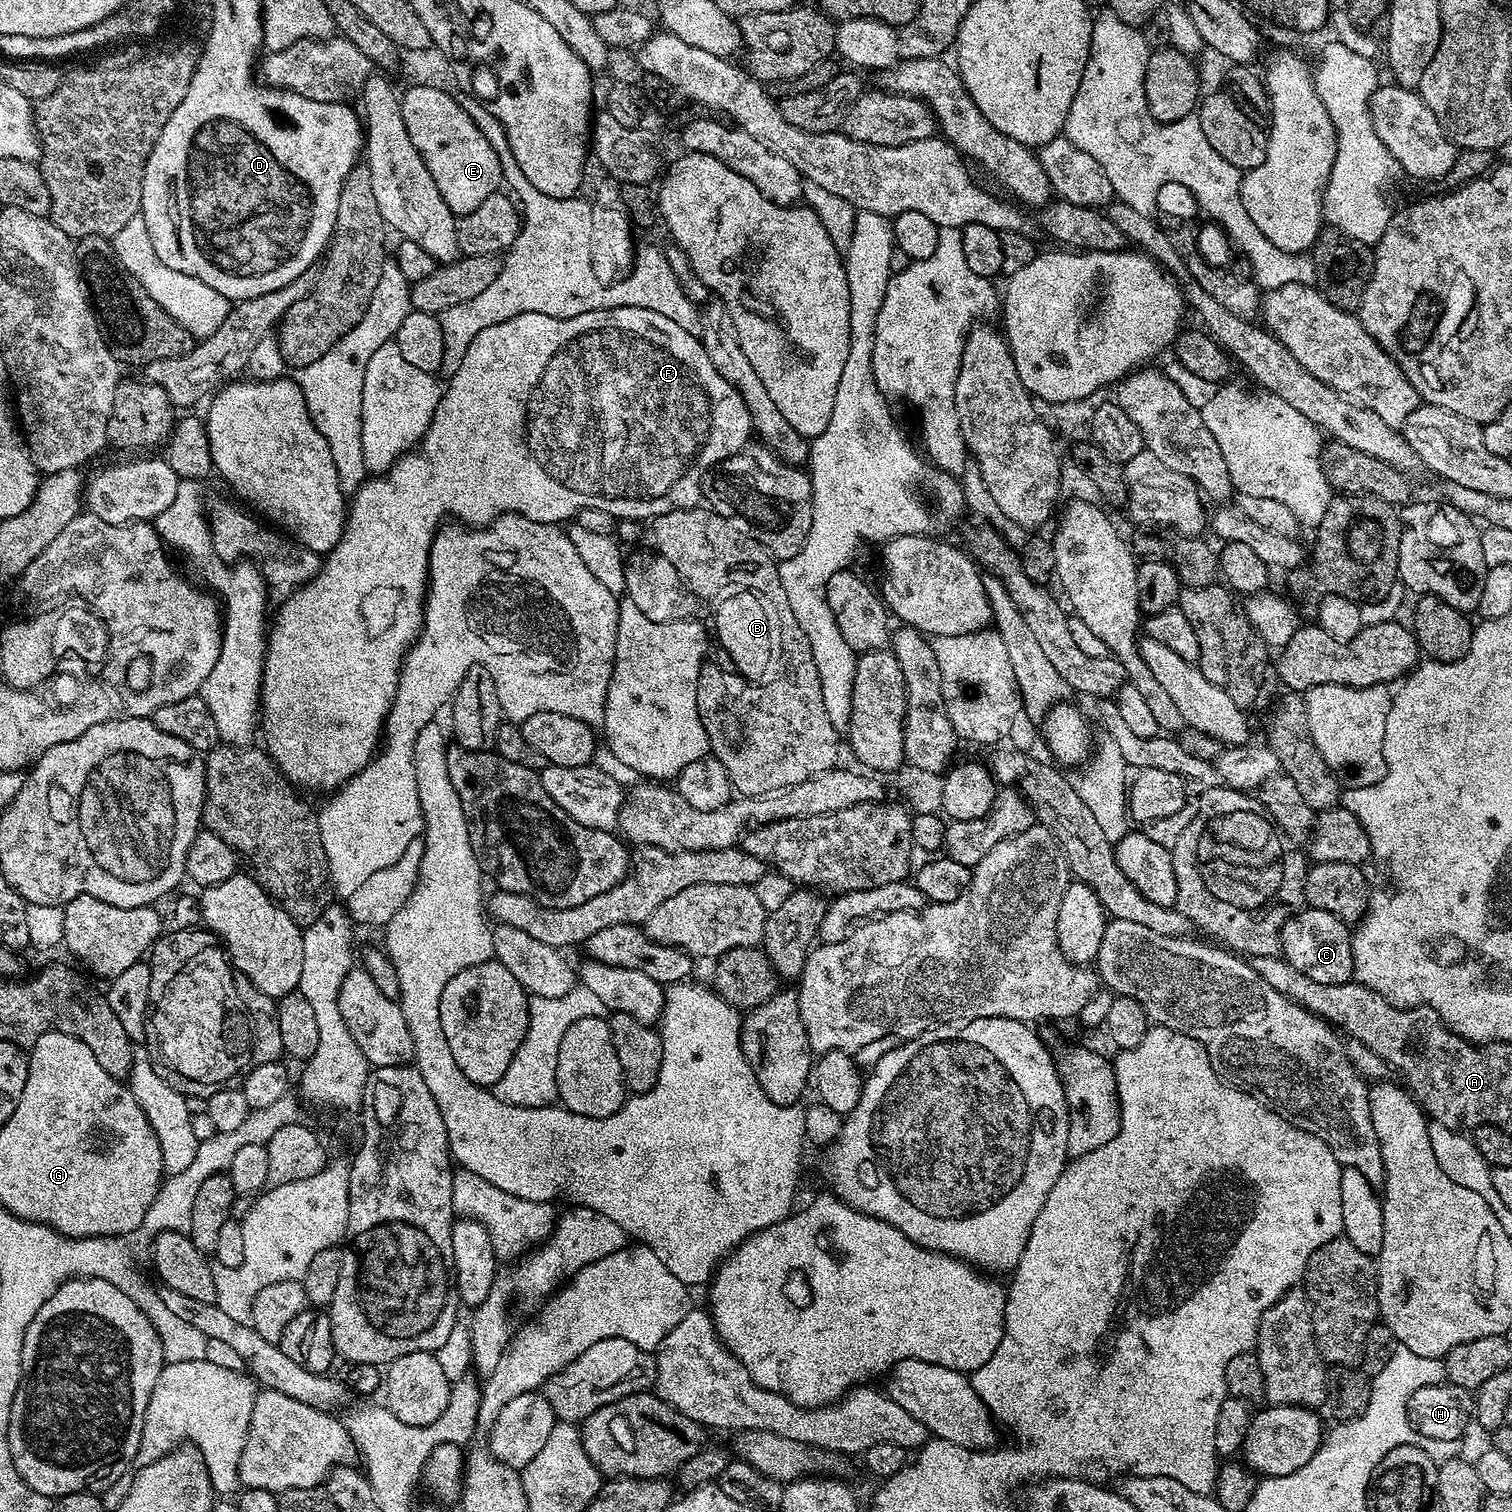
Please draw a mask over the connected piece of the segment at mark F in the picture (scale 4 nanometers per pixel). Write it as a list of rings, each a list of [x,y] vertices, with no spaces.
[[[638,306],[599,308],[565,320],[554,318],[550,314],[518,314],[518,318],[510,318],[510,322],[498,322],[498,326],[486,326],[486,330],[482,330],[482,334],[478,334],[478,338],[474,338],[474,342],[470,342],[470,350],[466,350],[466,358],[462,358],[462,366],[458,366],[458,370],[453,376],[447,377],[446,387],[440,394],[438,410],[426,430],[426,434],[420,439],[418,447],[413,451],[405,452],[387,472],[373,475],[365,480],[362,487],[356,491],[355,496],[351,497],[350,503],[347,505],[344,536],[338,542],[338,546],[334,546],[332,551],[323,557],[320,573],[309,584],[304,584],[294,595],[289,596],[287,600],[279,605],[280,613],[277,616],[275,613],[274,623],[266,636],[264,680],[260,683],[259,696],[259,703],[262,705],[262,736],[264,732],[265,738],[268,739],[268,745],[266,745],[268,755],[280,767],[280,772],[297,789],[305,790],[304,788],[309,788],[312,792],[324,792],[323,794],[335,792],[341,784],[344,784],[351,776],[356,775],[357,772],[361,772],[366,767],[381,743],[384,721],[387,720],[389,712],[392,711],[392,699],[396,696],[396,687],[400,681],[400,667],[406,662],[408,651],[417,643],[420,629],[424,626],[424,602],[428,594],[428,552],[432,548],[432,540],[436,536],[437,528],[445,523],[446,518],[451,518],[453,521],[465,526],[487,526],[493,520],[497,520],[499,516],[504,515],[505,512],[517,512],[534,522],[559,525],[564,522],[560,520],[571,521],[582,510],[593,508],[594,510],[606,510],[606,514],[620,520],[648,522],[667,512],[697,507],[701,503],[702,493],[706,488],[706,477],[711,473],[712,469],[726,458],[730,458],[744,448],[749,447],[751,440],[748,439],[753,439],[753,436],[752,419],[742,402],[742,394],[726,378],[722,378],[722,374],[718,374],[718,370],[714,370],[714,362],[710,362],[710,354],[706,354],[704,345],[700,343],[700,337],[694,334],[686,334],[686,330],[682,330],[682,326],[678,326],[678,322],[664,317],[663,314],[654,314],[654,310],[646,310]]]

